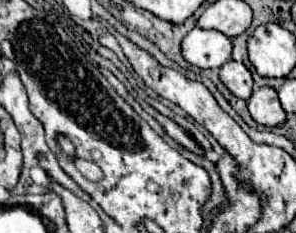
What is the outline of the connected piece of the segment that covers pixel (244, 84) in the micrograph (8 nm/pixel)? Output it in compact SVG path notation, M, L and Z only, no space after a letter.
M229 60L221 72L219 72L219 80L229 88L229 92L241 100L247 100L251 96L251 88L253 88L253 78L251 72L235 60Z

